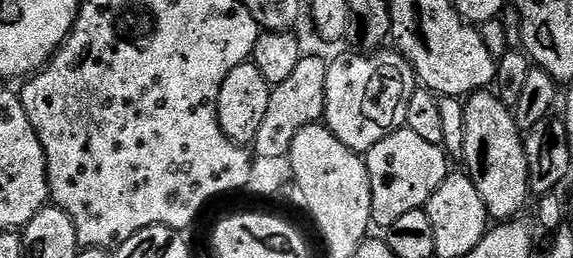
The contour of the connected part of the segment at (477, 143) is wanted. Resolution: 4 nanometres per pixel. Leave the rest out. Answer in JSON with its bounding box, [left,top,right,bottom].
[463,90,531,222]

